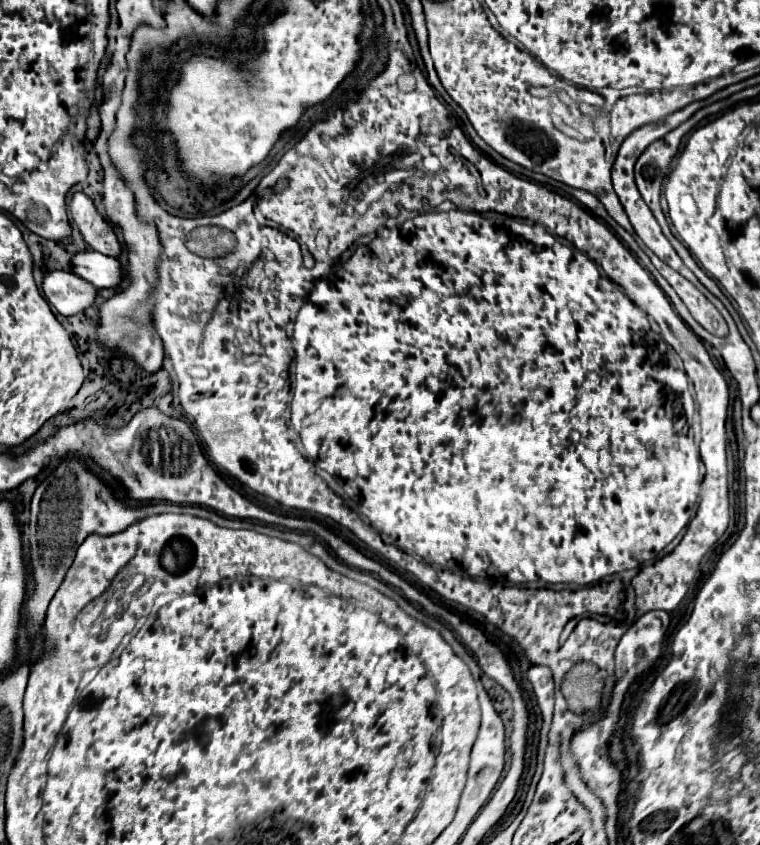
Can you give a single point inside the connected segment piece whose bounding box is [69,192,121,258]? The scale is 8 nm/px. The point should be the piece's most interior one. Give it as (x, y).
(97, 232)

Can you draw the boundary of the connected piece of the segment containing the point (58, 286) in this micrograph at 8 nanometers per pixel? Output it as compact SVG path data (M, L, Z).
M57 270L49 272L43 280L43 292L49 304L61 314L61 316L73 316L95 302L95 288L75 276L73 272Z

